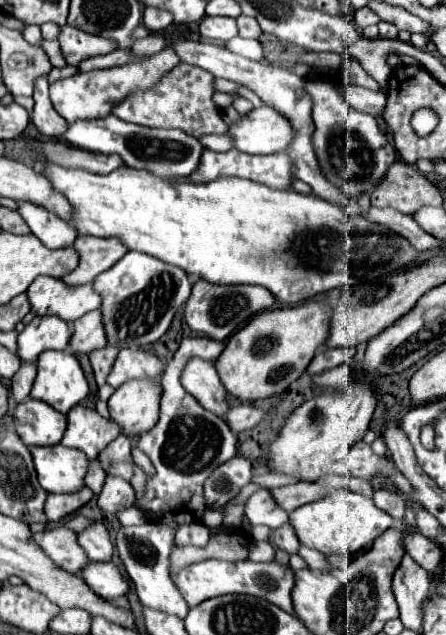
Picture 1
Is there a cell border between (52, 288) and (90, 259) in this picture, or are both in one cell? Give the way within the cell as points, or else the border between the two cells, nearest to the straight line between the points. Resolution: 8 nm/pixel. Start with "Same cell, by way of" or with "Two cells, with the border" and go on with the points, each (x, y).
Two cells, with the border (63, 278), (63, 281), (67, 285), (72, 286), (84, 285), (85, 283), (93, 282)

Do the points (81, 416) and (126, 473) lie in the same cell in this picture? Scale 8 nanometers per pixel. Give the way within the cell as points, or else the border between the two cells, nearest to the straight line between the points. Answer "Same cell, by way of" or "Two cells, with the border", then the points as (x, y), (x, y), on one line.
Two cells, with the border (98, 460), (99, 453), (122, 434)

